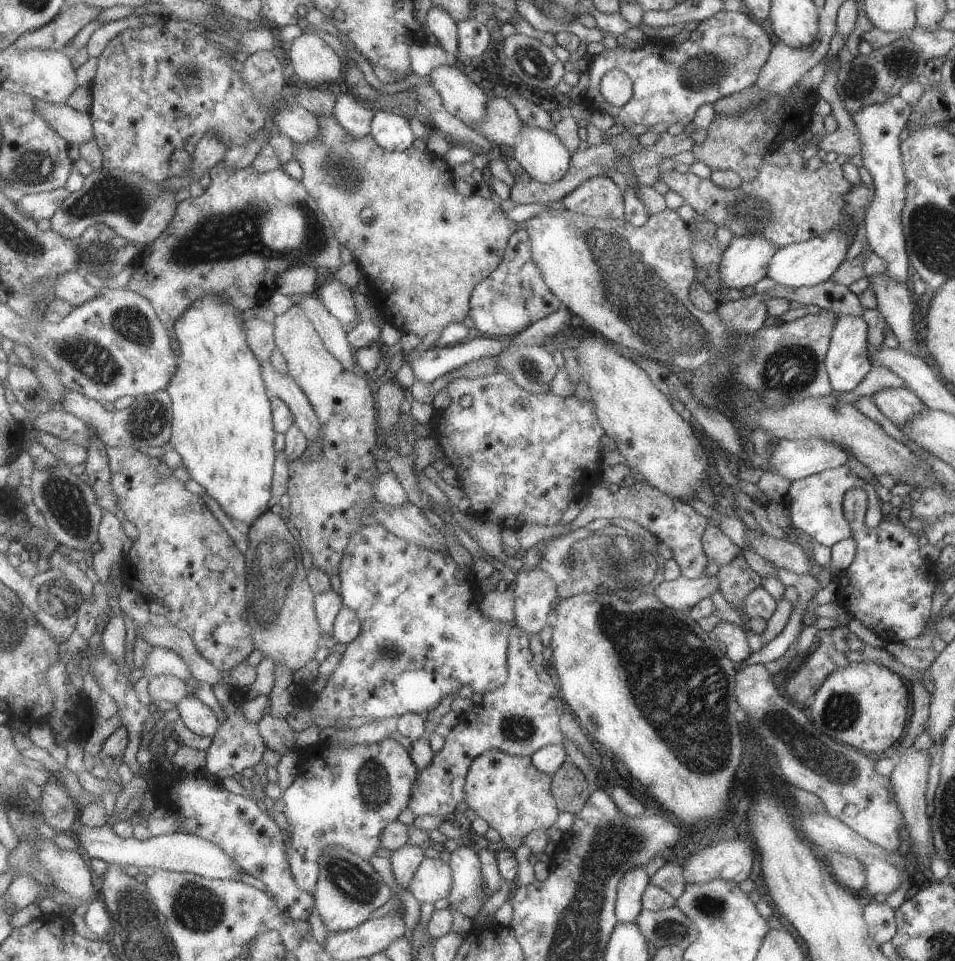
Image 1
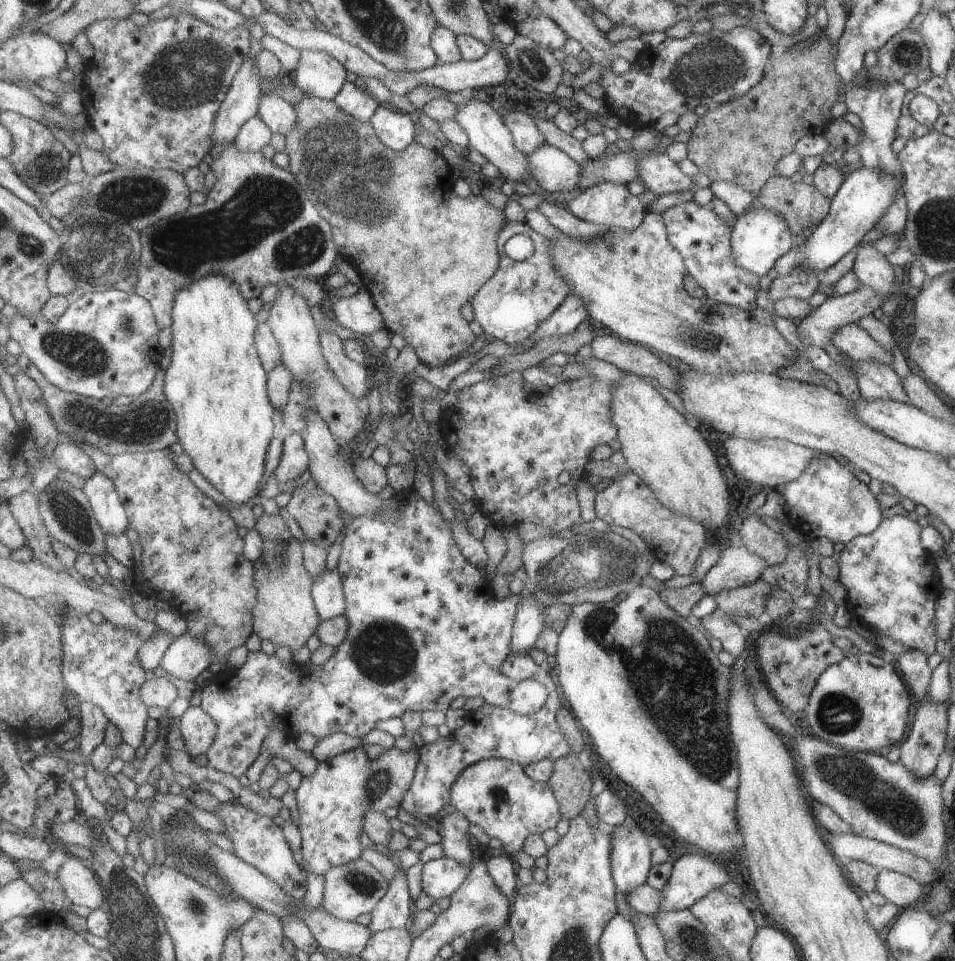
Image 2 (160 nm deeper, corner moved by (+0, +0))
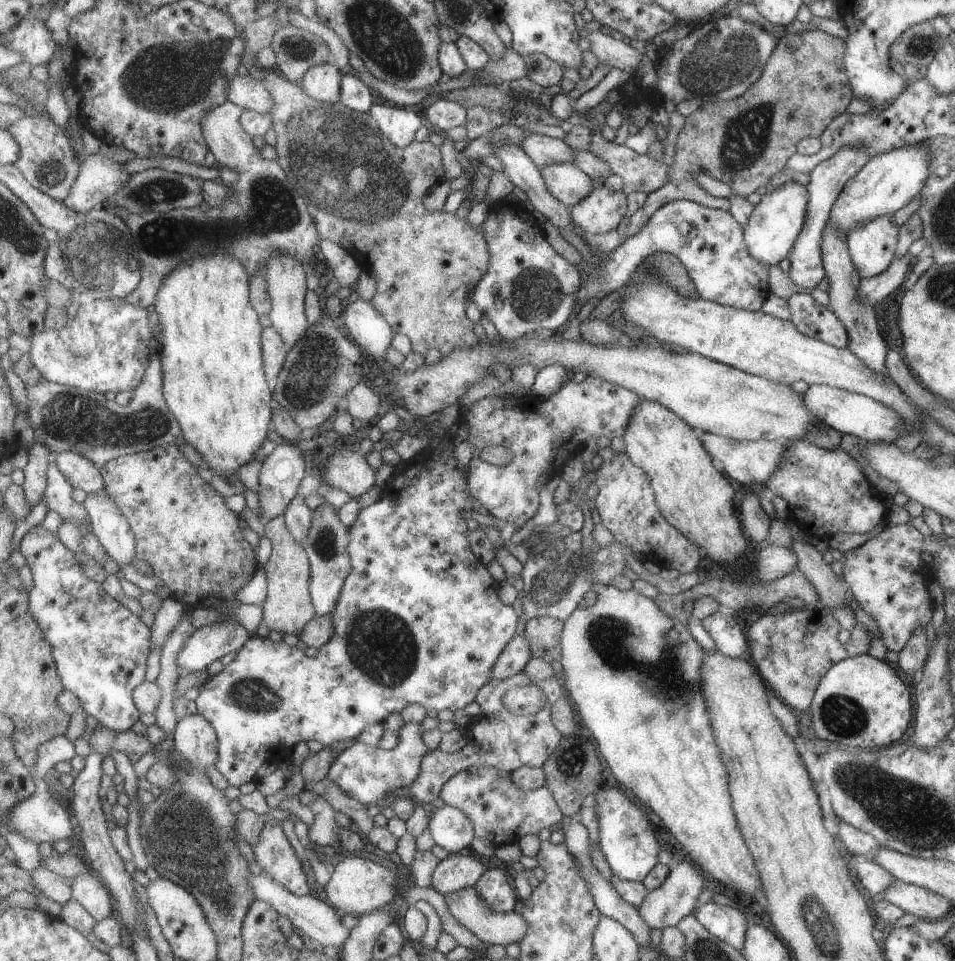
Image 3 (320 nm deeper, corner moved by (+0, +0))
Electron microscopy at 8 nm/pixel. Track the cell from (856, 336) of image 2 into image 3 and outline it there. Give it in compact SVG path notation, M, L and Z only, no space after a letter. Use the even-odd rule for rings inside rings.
M807 292L791 295L785 300L789 305L790 321L802 335L837 348L847 346L845 327L828 306L814 302Z

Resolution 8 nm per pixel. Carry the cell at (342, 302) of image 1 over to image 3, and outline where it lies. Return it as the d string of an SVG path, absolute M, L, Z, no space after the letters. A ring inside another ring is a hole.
M352 297L342 320L366 355L371 355L376 363L385 361L396 334L389 321L369 301Z

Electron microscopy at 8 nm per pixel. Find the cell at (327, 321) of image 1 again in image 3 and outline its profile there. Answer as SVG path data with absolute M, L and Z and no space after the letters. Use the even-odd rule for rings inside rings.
M363 380L345 398L347 410L365 424L373 425L379 416L379 394L373 392L373 385Z

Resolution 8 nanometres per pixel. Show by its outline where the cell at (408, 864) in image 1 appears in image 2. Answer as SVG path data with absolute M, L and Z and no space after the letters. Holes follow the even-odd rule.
M395 855L391 856L398 866L398 874L391 880L390 889L373 909L372 921L368 924L371 932L377 934L389 929L402 929L414 920L413 898L409 892L407 874L401 869L401 862Z

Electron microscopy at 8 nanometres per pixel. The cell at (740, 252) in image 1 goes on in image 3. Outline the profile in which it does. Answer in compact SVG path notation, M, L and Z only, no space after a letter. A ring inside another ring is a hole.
M787 181L782 185L774 188L771 191L761 192L760 200L752 206L751 214L749 215L747 224L742 227L744 232L743 238L748 248L748 253L763 264L777 265L781 259L787 258L789 252L792 250L795 239L801 229L806 217L806 206L807 206L808 192L805 185L801 185L796 181Z

